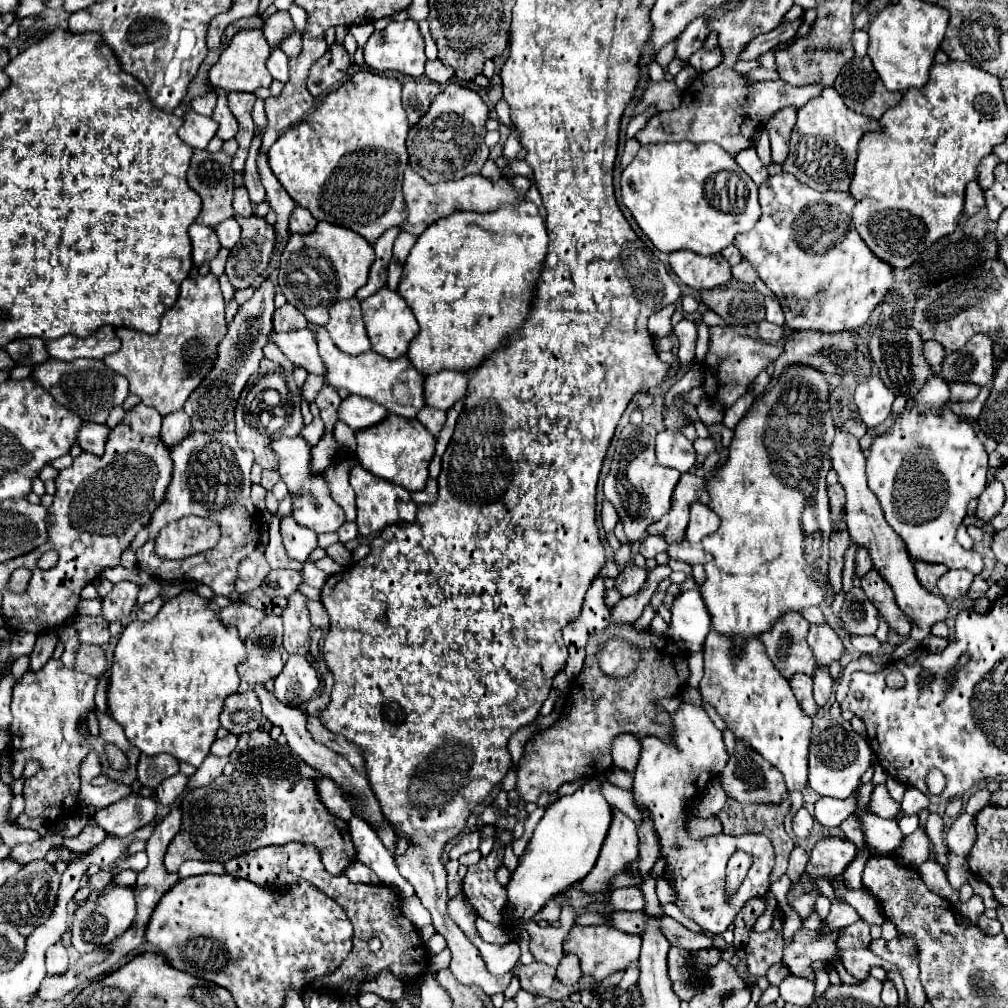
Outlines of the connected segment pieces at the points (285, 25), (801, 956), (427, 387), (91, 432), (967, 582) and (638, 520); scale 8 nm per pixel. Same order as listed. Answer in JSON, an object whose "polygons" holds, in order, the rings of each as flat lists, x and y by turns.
{"polygons":[[[276,12,266,18,266,24,262,28,268,44,272,48,280,48,280,42,294,32,294,24,288,12]],[[800,928,792,942,784,946,784,958,782,962,790,968,794,976,802,976,808,980,814,980,814,968,812,964,818,960,832,962,834,956,838,954,838,932,828,932,822,934,820,930,806,930]],[[442,370,440,374,426,376,424,380,424,400,426,406,448,410,456,400,462,400,468,390,468,374]],[[82,422,80,434,76,436,76,444,92,454,102,454,104,452,104,442,108,436,110,428,96,424,96,422]],[[948,570,938,582,938,590,944,598,958,600,968,594,972,580,974,580,974,574,968,570]],[[626,424,618,436,612,456,610,472,604,480,604,496,616,506,618,516,624,522,624,532,630,542,644,538,646,528,656,522,670,508,672,492,680,480,680,472,660,466,654,454,656,430,648,424]]]}

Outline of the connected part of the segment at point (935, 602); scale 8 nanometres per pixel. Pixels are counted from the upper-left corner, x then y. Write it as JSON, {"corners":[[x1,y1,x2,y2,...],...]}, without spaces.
{"corners":[[836,428,836,436,830,444,830,462,832,462,832,470,838,474,838,482,844,486,844,492,846,492,844,520,846,520,854,548,856,550,858,548,868,550,872,564,874,564,874,570,878,570,880,576,884,576,884,580,894,590,896,604,900,606,900,610,912,618,913,627,909,637,921,643,924,638,930,635,932,624,946,618,948,606,946,606,944,598,922,588,922,584,916,578,916,570,914,570,912,558,904,546,904,540,884,520,880,502,874,498,874,494,870,492,870,488,866,484,866,470,864,470,866,458,860,450,858,438,852,436,844,428]]}

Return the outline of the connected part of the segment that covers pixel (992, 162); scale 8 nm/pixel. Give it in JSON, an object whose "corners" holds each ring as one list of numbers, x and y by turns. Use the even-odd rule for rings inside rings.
{"corners":[[990,154,990,156,980,160,980,164,978,164,978,182,980,182,982,190,988,190,994,184,994,168,998,164,1000,164,1000,160,996,158,996,154]]}

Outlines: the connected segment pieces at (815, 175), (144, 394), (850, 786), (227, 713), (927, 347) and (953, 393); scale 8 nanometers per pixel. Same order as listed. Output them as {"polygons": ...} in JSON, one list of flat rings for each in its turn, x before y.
{"polygons":[[[826,88,820,98,812,98,802,108,798,108,798,122,792,132,790,156,784,164,784,170,792,172,796,178,800,178,800,182,814,190,848,192,854,174,858,142,866,132,876,128,876,120,856,114,842,102,834,88]],[[212,272,186,278,180,286,178,300,162,316,160,330,156,334,144,334,130,328,116,328,114,332,122,346,118,352,104,356,104,364,128,378,130,394,136,394,146,406,168,416,184,406,192,390,196,390,208,370,212,370,212,362,216,362,216,346,226,330,224,298,218,278]],[[842,726,826,728,810,746,810,788,816,790,820,796,848,798,860,786,862,774,870,768,872,754,874,752,862,734,856,734,854,730,844,730]],[[234,692,226,698,224,710,220,714,220,726,230,734,240,736,258,730,262,724,260,700,254,692]],[[924,342,924,356,930,366,940,366,946,356,946,350,938,342]],[[952,382,950,384,950,400,958,400,958,402,966,402,966,400,974,400,978,396,980,388,972,386,970,382]]]}

